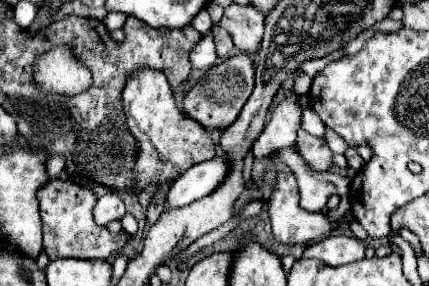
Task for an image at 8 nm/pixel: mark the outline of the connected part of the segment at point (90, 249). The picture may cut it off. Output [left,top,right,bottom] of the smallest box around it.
[38,179,128,261]

